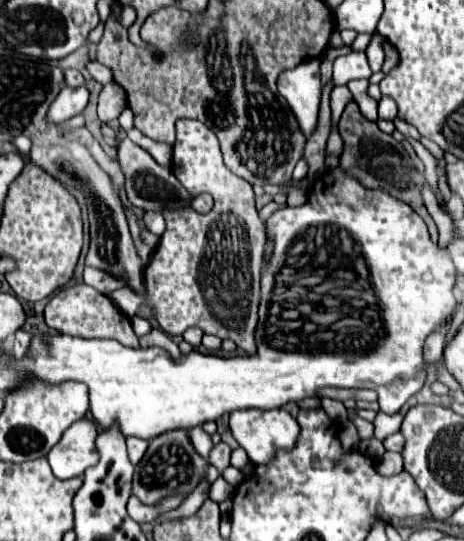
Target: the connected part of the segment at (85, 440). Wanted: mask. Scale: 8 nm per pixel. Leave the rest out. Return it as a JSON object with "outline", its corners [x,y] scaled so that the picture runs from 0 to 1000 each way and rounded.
{"outline":[[[188,769],[166,776],[136,799],[131,813],[101,839],[110,869],[127,887],[179,880],[188,865],[209,858],[213,850],[205,828],[209,802],[213,802],[209,780]]]}

